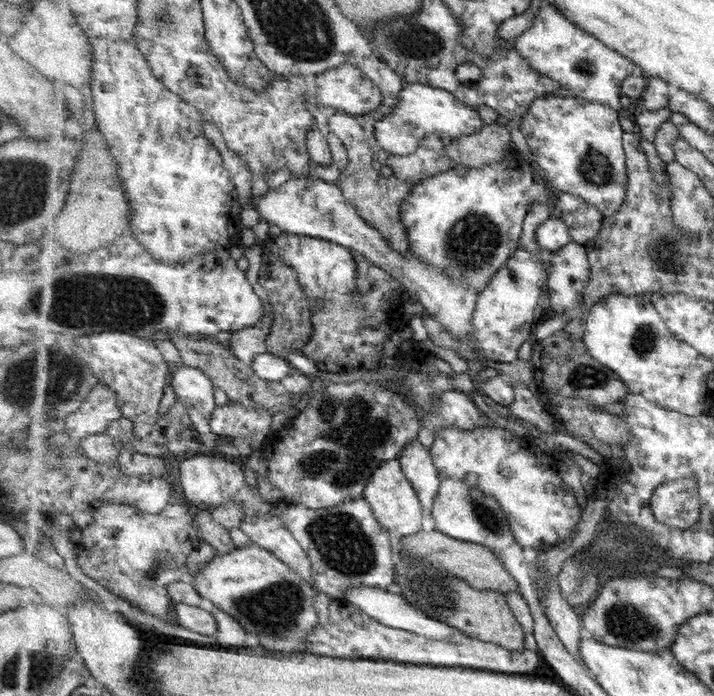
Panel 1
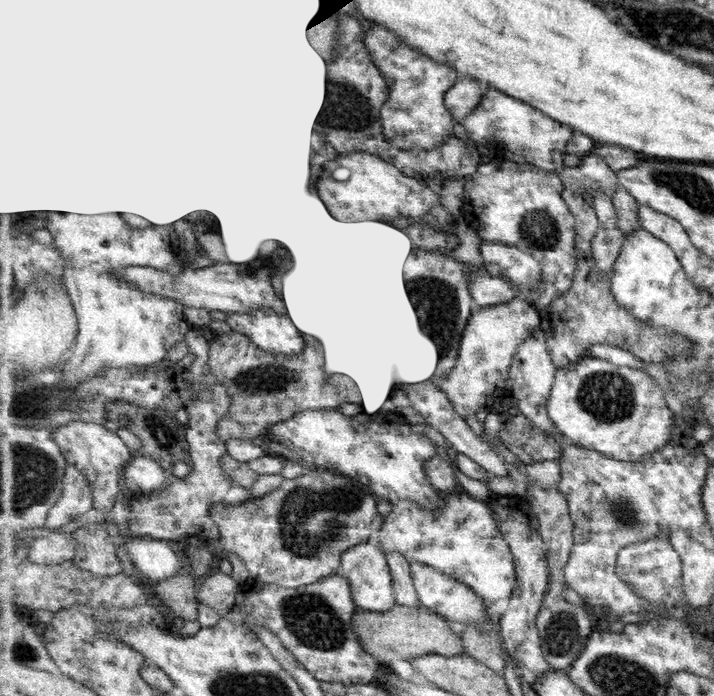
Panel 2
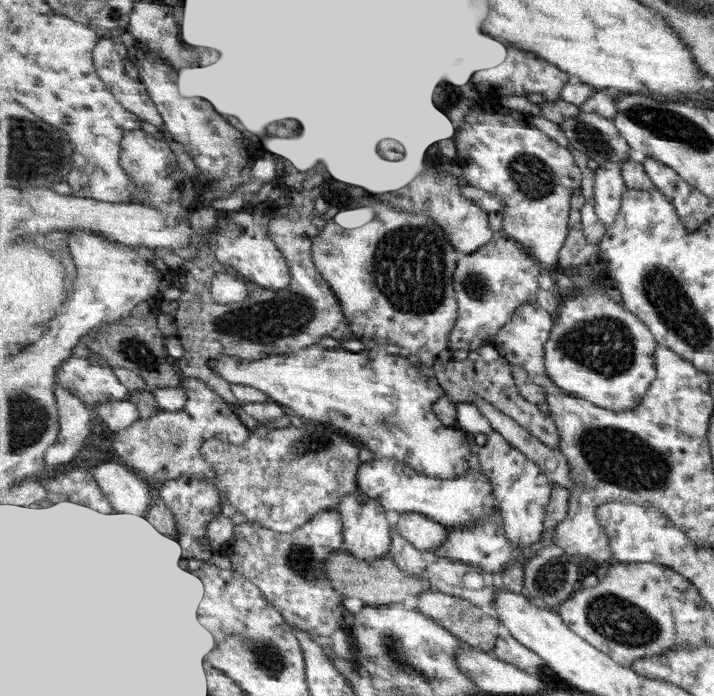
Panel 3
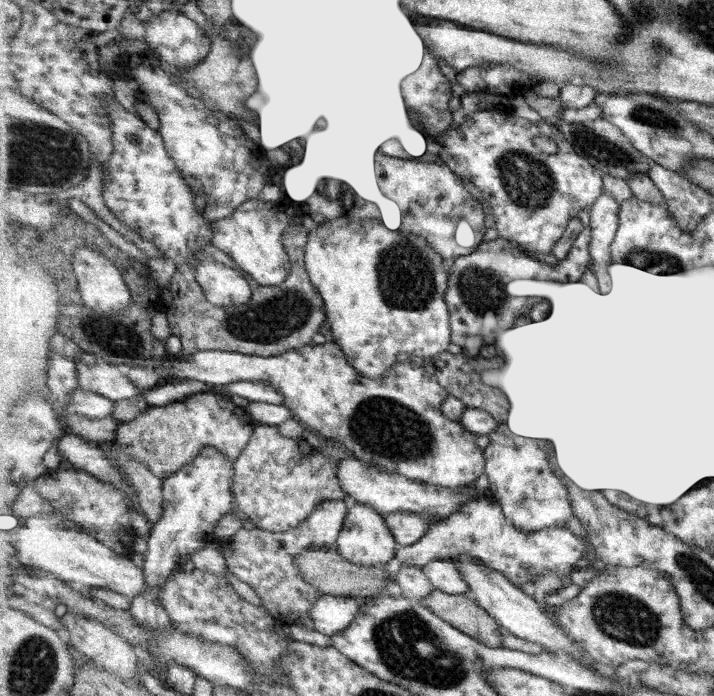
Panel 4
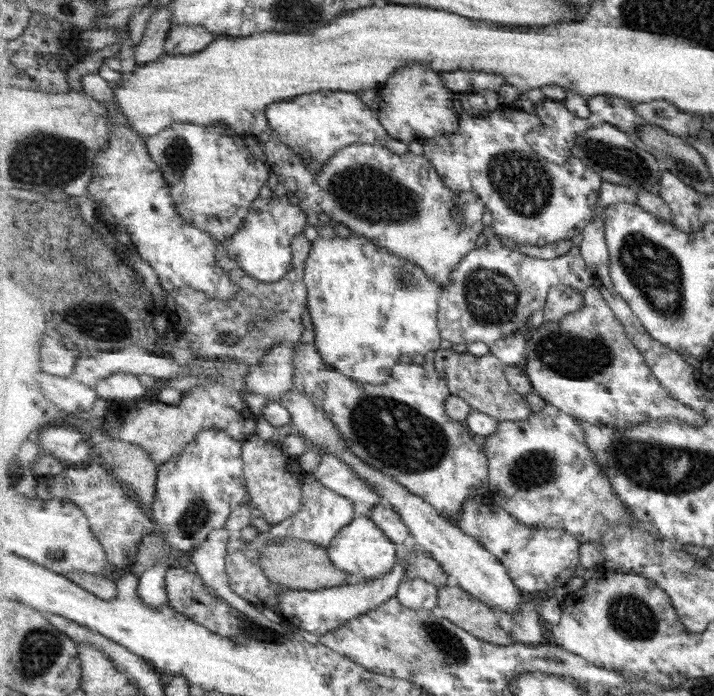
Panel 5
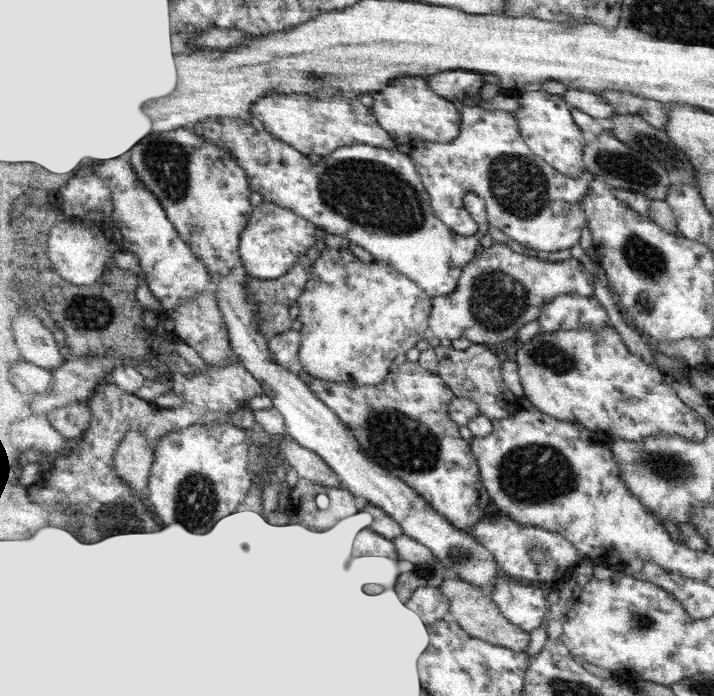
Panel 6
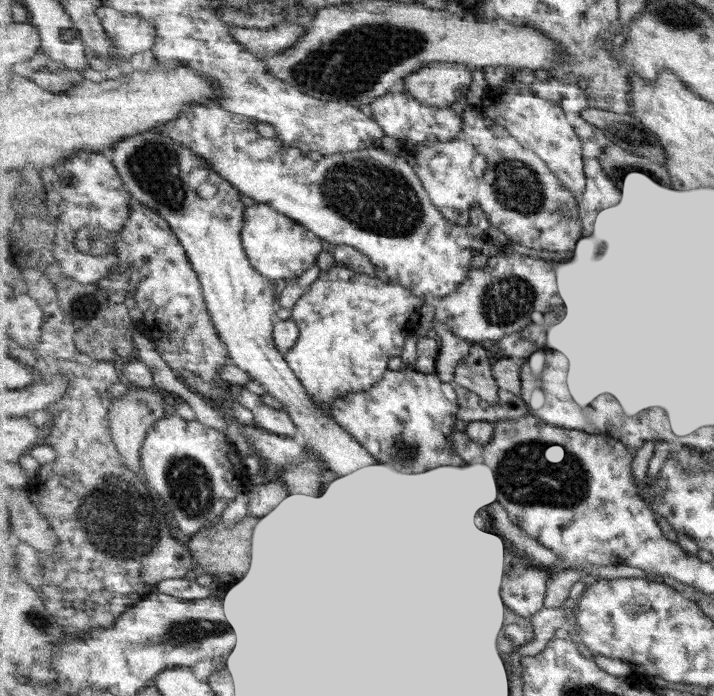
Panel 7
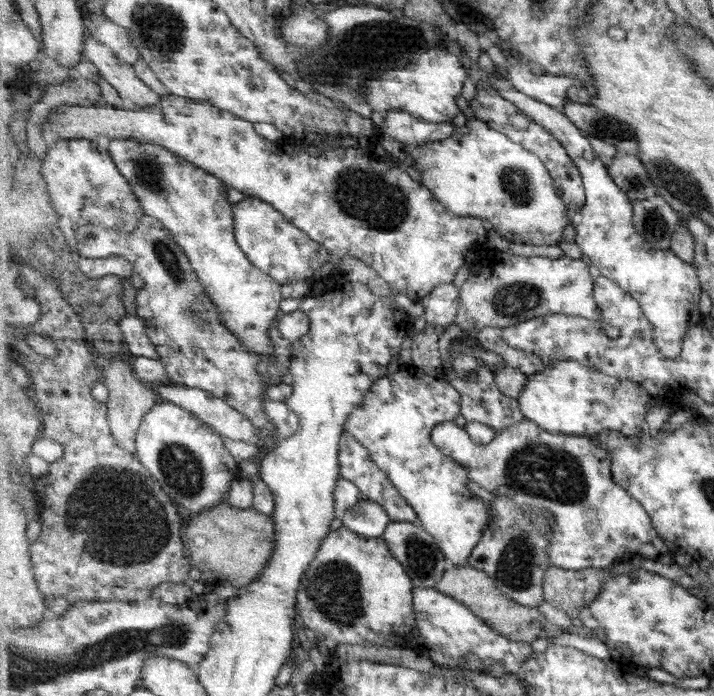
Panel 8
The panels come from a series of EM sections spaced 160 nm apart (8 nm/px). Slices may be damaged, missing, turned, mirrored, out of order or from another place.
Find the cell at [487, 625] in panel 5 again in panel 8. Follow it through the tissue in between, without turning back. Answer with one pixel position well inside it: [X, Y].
[476, 588]

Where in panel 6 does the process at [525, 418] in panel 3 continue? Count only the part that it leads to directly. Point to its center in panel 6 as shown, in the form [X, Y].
[477, 374]

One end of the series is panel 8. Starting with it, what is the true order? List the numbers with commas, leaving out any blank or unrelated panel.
8, 7, 6, 5, 4, 3, 2, 1

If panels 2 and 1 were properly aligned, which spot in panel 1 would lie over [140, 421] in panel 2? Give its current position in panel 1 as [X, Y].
[178, 331]

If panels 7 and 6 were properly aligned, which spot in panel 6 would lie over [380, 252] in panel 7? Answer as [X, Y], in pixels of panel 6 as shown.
[380, 252]

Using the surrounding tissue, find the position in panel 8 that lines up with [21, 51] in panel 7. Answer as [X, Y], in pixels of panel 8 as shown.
[21, 51]

